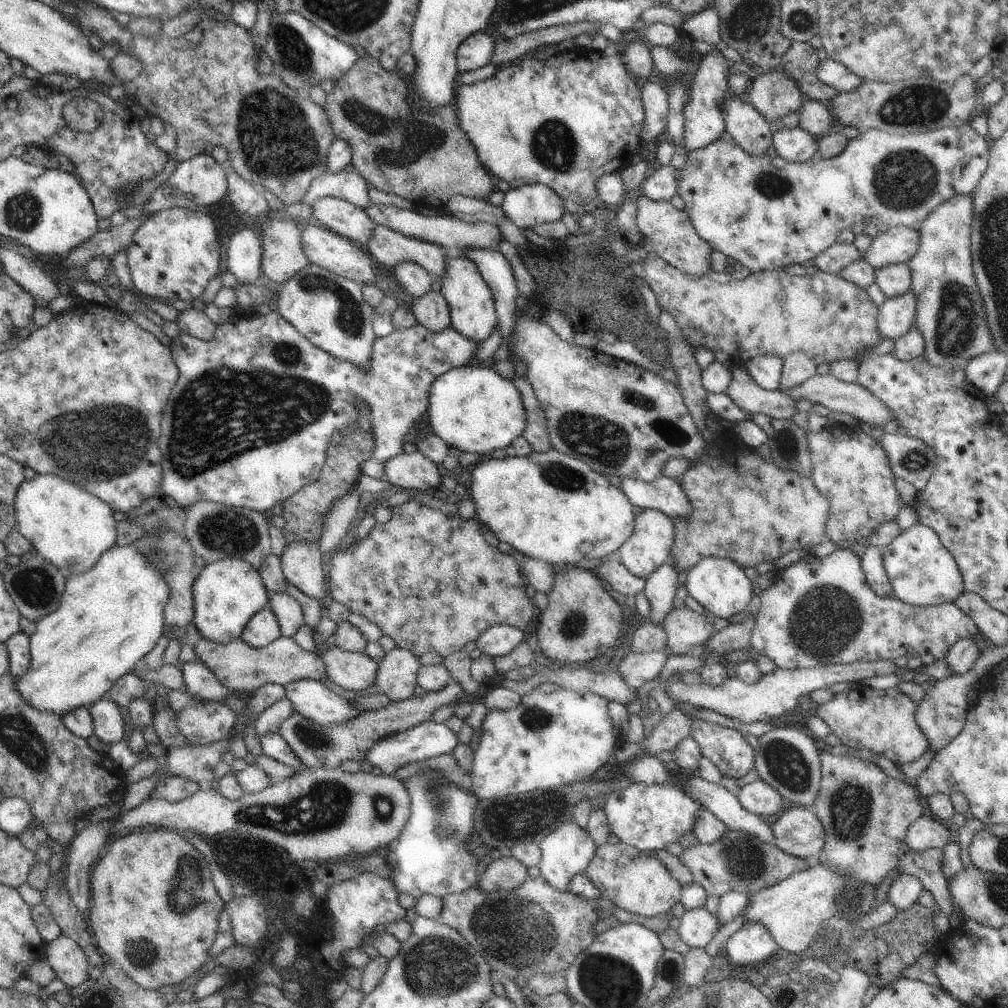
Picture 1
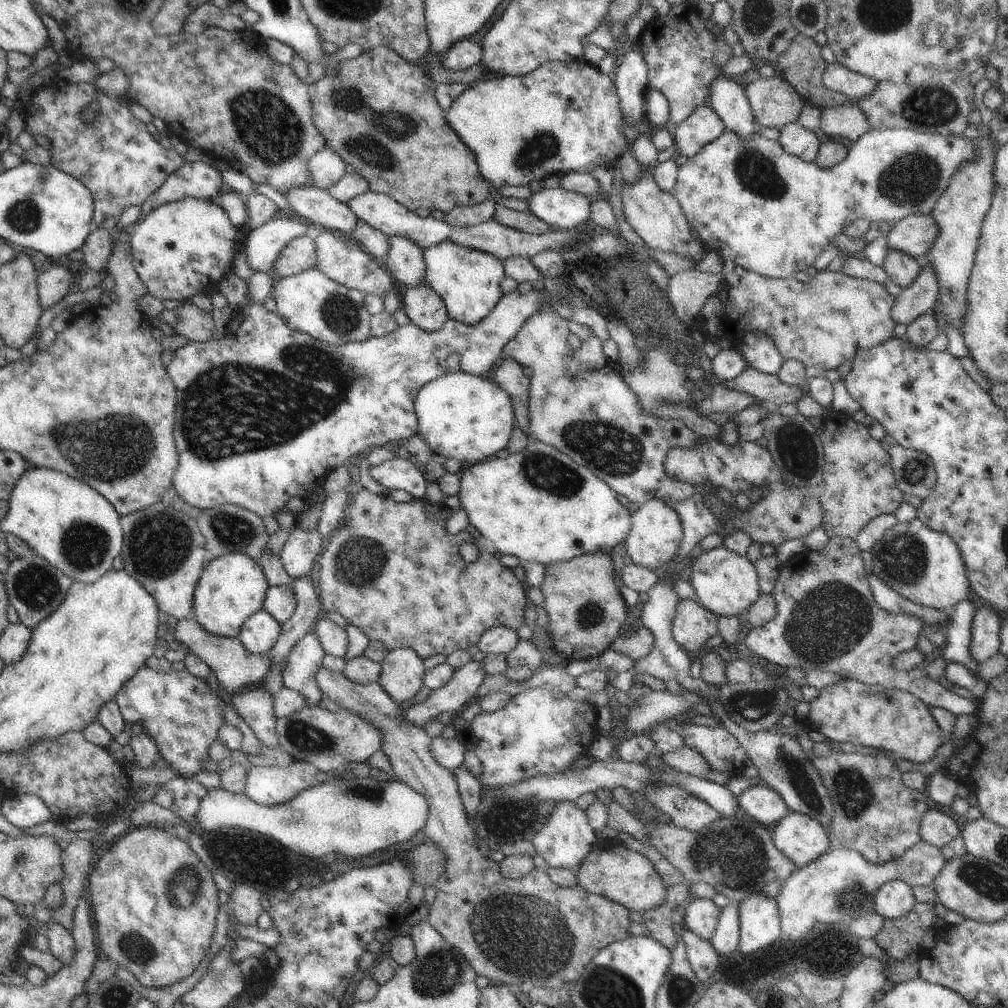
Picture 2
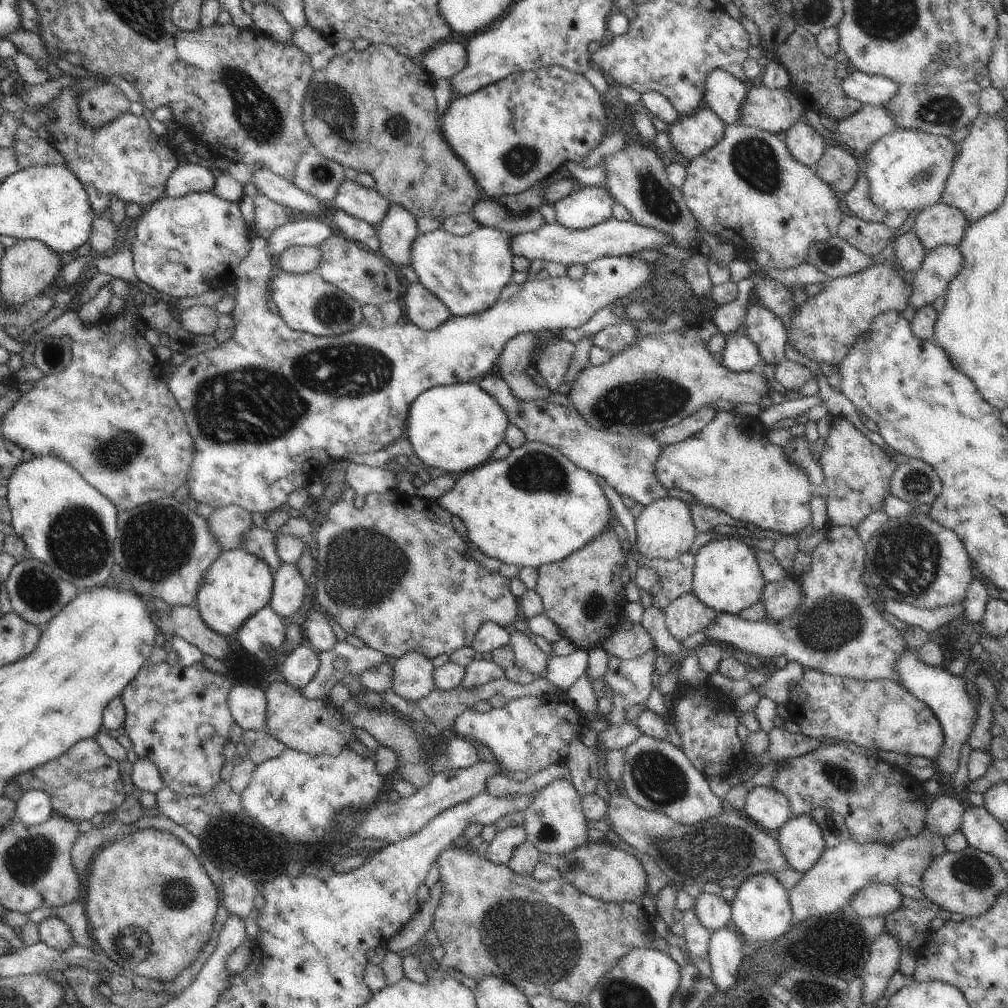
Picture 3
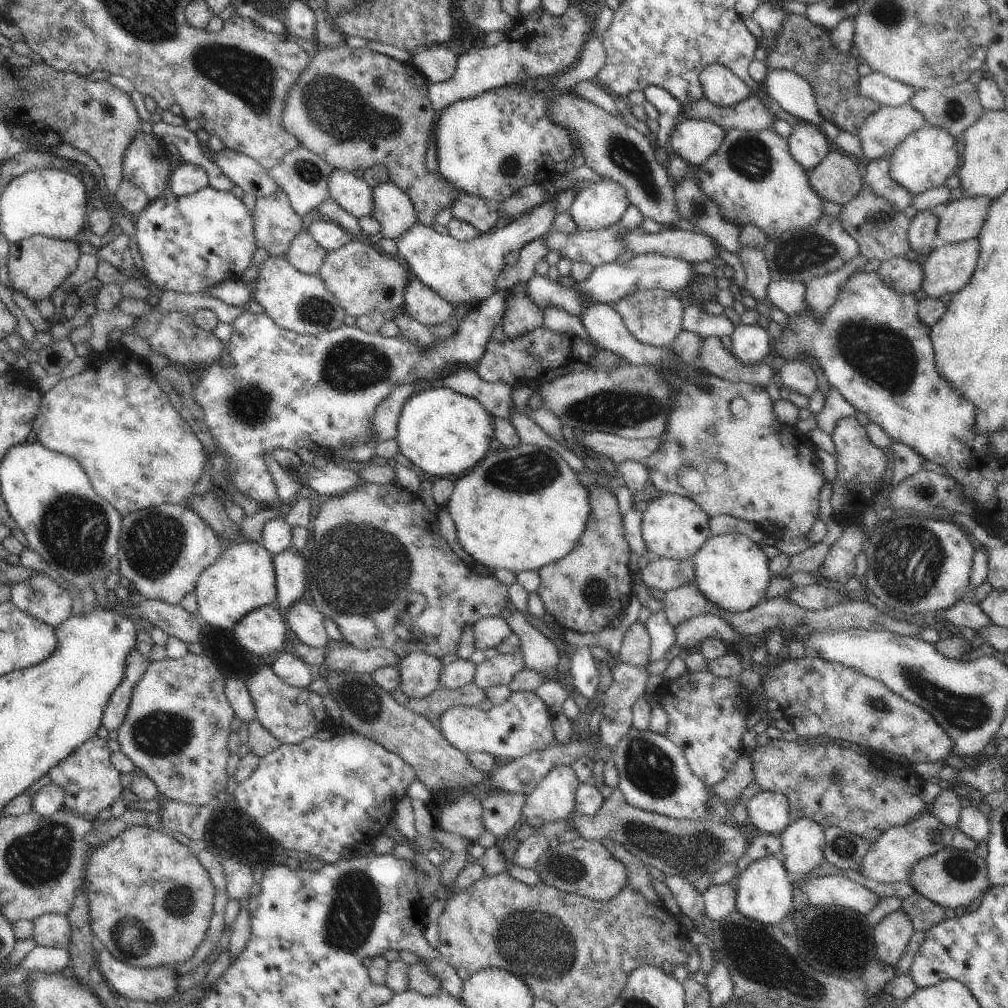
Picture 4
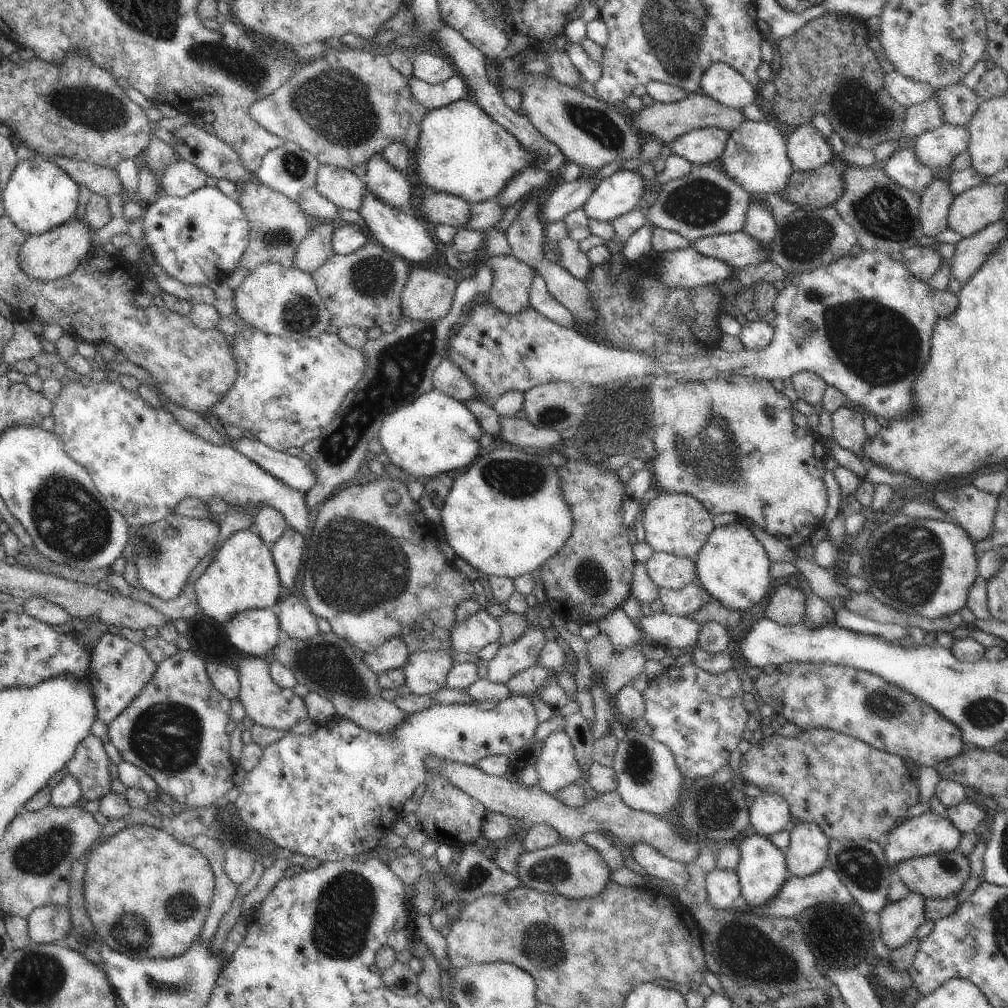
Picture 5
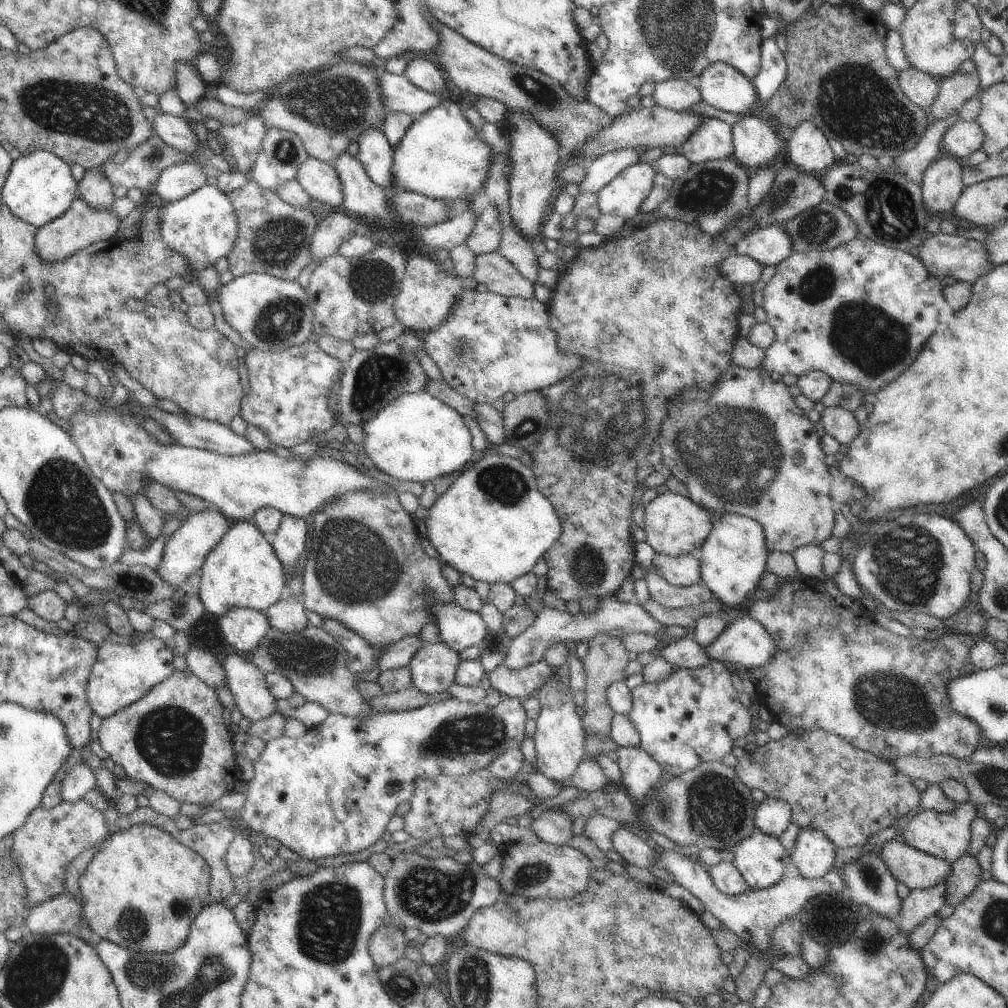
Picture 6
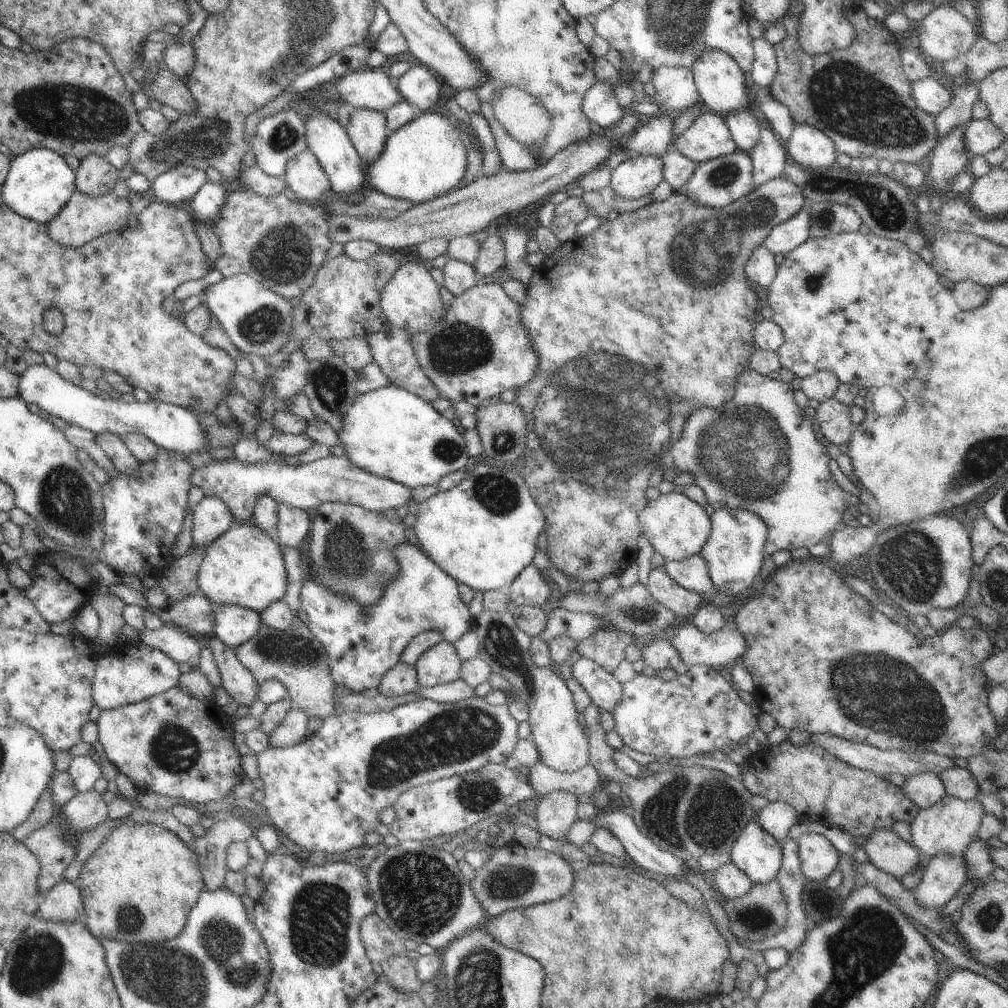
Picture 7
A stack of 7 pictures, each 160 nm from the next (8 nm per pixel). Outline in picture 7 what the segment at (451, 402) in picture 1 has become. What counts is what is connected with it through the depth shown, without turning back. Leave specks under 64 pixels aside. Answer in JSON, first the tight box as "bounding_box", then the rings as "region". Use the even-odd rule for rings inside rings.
{"bounding_box":[337,383,469,489],"region":[[[390,383],[376,390],[357,394],[352,406],[349,406],[342,415],[337,439],[338,445],[342,446],[348,460],[354,466],[371,475],[398,481],[412,489],[417,486],[437,485],[444,476],[465,468],[464,466],[468,464],[469,452],[463,435],[464,431],[456,421],[440,415],[423,398]]]}

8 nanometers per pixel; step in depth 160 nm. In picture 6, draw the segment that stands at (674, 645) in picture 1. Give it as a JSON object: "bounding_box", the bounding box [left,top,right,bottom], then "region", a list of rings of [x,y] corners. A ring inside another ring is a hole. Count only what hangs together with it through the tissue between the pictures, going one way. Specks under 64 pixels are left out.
{"bounding_box":[645,570,714,609],"region":[[[650,570],[645,576],[651,598],[665,608],[682,609],[698,606],[714,597],[713,593],[702,582],[691,586],[680,587],[669,584],[662,576]]]}

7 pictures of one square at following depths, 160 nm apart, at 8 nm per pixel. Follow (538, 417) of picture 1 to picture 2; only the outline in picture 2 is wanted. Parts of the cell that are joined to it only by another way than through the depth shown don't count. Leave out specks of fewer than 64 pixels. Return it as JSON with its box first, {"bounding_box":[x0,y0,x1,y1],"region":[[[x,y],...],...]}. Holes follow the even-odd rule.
{"bounding_box":[494,357,530,434],"region":[[[506,357],[501,360],[495,371],[494,382],[509,394],[516,424],[527,434],[529,418],[527,408],[529,403],[530,378],[522,373],[523,366],[515,358]]]}

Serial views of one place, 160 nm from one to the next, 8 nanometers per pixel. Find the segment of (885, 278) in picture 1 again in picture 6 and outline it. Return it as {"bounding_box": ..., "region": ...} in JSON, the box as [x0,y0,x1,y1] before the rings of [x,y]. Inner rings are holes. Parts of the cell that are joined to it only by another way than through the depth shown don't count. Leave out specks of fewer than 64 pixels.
{"bounding_box":[921,156,964,217],"region":[[[941,156],[933,163],[923,177],[921,196],[930,217],[948,212],[956,205],[964,191],[962,170],[964,161]]]}

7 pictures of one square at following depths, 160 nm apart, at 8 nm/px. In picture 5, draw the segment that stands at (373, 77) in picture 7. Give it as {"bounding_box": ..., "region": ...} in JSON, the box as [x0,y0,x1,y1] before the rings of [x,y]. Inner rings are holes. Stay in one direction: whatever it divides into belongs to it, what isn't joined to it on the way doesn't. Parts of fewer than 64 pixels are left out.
{"bounding_box":[409,73,467,111],"region":[[[454,73],[446,82],[431,85],[412,77],[409,80],[409,92],[418,105],[429,111],[439,109],[467,96],[467,86],[462,75]]]}

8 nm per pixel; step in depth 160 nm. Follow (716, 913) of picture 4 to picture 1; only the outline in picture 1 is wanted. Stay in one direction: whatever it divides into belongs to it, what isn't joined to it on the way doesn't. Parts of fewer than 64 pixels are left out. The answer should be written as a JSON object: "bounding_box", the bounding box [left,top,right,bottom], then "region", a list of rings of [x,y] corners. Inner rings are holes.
{"bounding_box":[678,906,718,948],"region":[[[701,906],[683,914],[678,931],[681,940],[688,946],[705,948],[718,929],[717,916],[712,915],[706,906]]]}

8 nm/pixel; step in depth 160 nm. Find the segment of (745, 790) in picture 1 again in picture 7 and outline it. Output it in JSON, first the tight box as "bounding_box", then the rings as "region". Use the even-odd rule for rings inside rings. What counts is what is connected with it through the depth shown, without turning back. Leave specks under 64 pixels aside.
{"bounding_box":[755,801,800,843],"region":[[[782,801],[769,802],[755,819],[768,834],[780,843],[788,837],[790,828],[800,822],[795,808]]]}

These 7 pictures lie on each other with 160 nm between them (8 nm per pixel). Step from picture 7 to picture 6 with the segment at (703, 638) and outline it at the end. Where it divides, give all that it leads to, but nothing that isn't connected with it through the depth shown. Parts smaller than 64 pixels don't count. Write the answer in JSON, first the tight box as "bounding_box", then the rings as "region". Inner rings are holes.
{"bounding_box":[704,617,776,671],"region":[[[743,617],[731,624],[716,638],[716,642],[712,642],[708,648],[704,648],[706,656],[722,662],[730,667],[746,667],[748,671],[754,671],[764,664],[768,664],[772,660],[772,656],[776,654],[776,642],[772,640],[766,626],[762,626],[760,622],[756,622],[754,618]]]}

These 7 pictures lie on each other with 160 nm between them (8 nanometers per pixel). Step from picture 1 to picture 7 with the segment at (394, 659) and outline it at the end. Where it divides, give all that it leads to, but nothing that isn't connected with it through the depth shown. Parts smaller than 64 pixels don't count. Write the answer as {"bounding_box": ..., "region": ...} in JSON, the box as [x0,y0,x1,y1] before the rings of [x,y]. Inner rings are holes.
{"bounding_box":[416,640,461,688],"region":[[[446,640],[429,648],[416,661],[419,688],[446,684],[461,678],[461,664],[456,647]]]}

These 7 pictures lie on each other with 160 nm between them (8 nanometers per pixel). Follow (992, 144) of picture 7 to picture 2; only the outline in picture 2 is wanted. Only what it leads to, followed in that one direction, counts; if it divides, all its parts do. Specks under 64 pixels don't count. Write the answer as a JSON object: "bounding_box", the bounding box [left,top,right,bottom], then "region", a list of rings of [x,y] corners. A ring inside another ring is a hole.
{"bounding_box":[673,129,980,279],"region":[[[725,129],[725,131],[710,144],[704,146],[698,154],[688,157],[687,162],[679,167],[677,181],[673,192],[682,205],[685,217],[694,230],[698,232],[704,244],[708,246],[710,251],[715,251],[719,257],[725,260],[732,260],[736,265],[742,266],[747,271],[772,277],[775,279],[785,279],[794,277],[798,272],[806,270],[808,266],[813,266],[816,258],[835,242],[835,238],[843,232],[843,230],[858,219],[868,219],[870,222],[875,220],[884,220],[890,224],[895,224],[907,216],[922,213],[928,214],[933,211],[936,202],[944,194],[948,188],[952,175],[956,169],[965,162],[976,158],[980,152],[977,150],[975,142],[961,135],[942,136],[932,133],[921,133],[912,129],[870,129],[864,136],[861,136],[849,150],[848,156],[838,163],[834,168],[823,169],[815,162],[809,163],[802,158],[788,154],[778,141],[768,139],[763,135],[752,135],[749,139],[743,139],[736,132]]]}

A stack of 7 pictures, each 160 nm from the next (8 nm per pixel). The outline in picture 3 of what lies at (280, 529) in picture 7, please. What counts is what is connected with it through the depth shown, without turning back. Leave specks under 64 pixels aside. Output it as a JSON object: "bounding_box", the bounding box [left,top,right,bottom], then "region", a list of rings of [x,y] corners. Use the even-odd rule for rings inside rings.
{"bounding_box":[269,563,307,619],"region":[[[284,563],[274,573],[273,595],[269,605],[284,619],[294,614],[304,600],[307,582],[297,564]]]}

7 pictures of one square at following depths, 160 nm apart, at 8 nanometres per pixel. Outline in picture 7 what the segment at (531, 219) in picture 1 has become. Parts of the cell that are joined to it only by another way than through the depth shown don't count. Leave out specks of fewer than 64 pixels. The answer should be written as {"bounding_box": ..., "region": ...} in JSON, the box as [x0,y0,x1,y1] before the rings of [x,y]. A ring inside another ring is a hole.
{"bounding_box":[611,155,664,200],"region":[[[658,155],[627,156],[611,171],[612,190],[616,198],[637,200],[651,194],[663,180],[664,161]]]}

